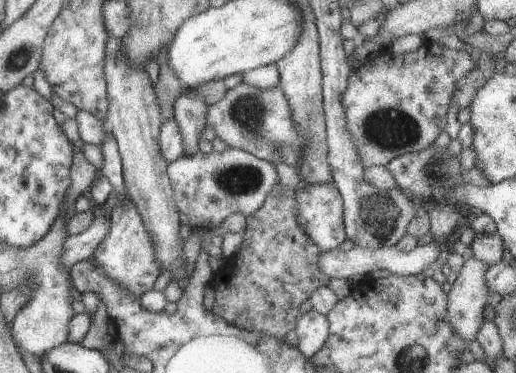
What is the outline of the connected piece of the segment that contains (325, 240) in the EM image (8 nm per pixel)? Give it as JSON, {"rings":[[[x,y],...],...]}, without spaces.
{"rings":[[[313,183],[296,187],[293,195],[297,203],[297,225],[321,251],[335,249],[345,239],[342,199],[333,183]]]}

